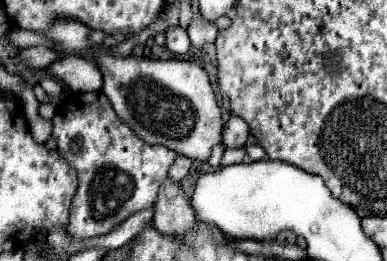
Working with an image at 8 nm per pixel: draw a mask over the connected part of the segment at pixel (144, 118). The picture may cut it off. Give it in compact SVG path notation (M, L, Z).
M56 20L44 34L56 40L56 50L96 50L96 64L104 72L102 92L112 102L116 114L132 126L132 130L148 144L162 144L174 152L192 158L208 160L214 146L222 146L222 108L218 106L208 72L184 60L150 60L138 56L112 56L102 52L88 40L90 30L76 20Z

